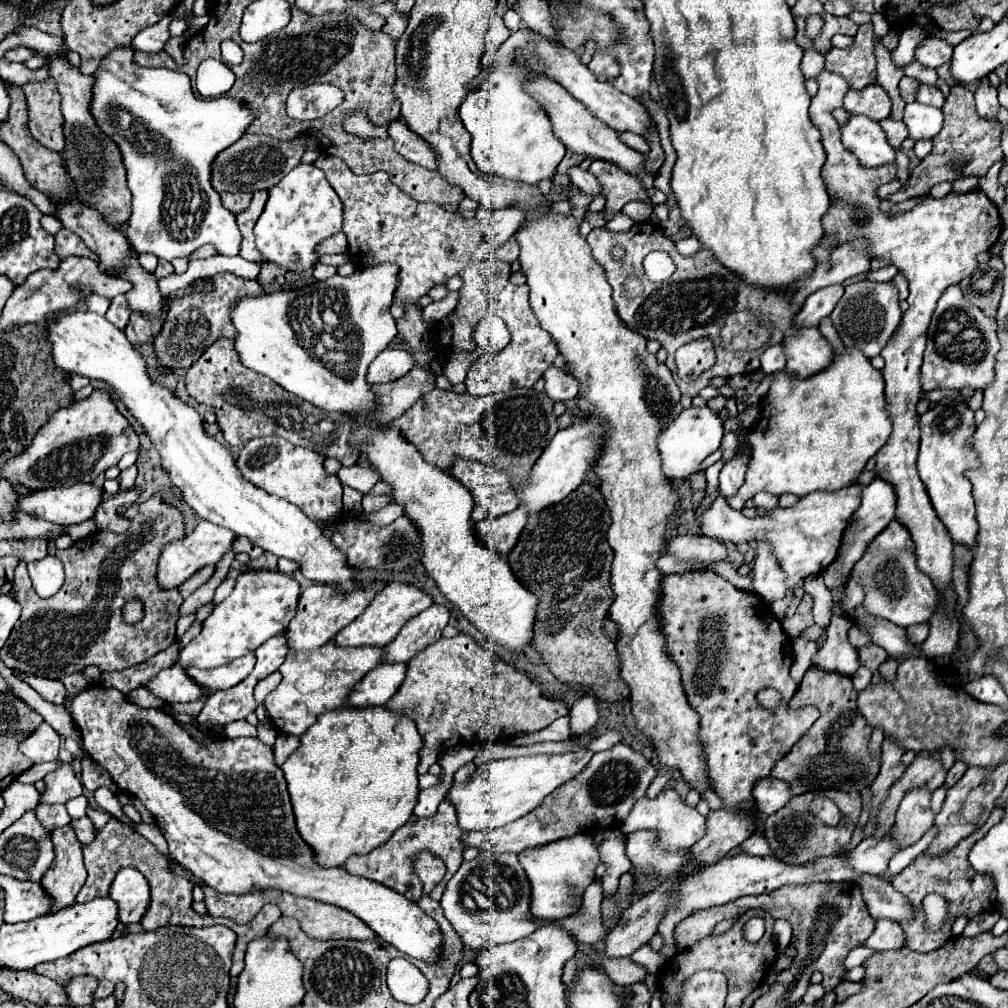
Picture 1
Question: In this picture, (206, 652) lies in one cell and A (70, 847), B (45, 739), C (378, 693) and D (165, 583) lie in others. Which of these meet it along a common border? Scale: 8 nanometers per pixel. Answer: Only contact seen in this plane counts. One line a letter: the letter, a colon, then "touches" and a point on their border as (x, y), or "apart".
A: apart
B: apart
C: apart
D: apart

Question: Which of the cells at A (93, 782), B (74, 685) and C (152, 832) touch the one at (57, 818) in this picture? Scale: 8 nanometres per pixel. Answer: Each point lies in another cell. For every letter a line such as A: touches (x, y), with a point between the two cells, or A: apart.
A: apart
B: apart
C: apart

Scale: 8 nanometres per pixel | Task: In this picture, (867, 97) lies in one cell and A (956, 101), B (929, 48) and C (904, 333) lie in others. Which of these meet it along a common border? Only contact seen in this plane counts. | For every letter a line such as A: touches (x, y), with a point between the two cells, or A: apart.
A: apart
B: apart
C: touches (844, 95)

